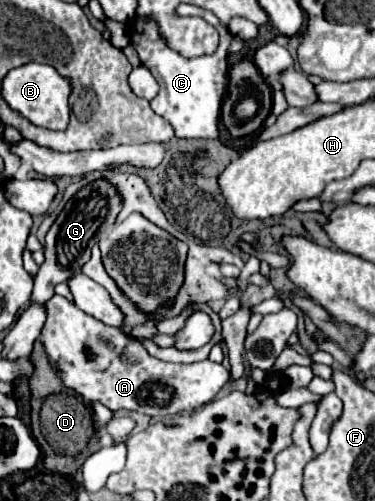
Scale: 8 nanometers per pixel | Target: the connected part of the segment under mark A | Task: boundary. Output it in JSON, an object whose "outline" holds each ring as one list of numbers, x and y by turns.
{"outline":[[55,294,47,302,47,312,41,344,45,346,45,352,53,368,59,372,63,384,81,394,87,402,101,402,113,412,135,410,147,416,191,412,211,402,229,380,229,372,223,368,223,364,211,360,173,364,153,358,139,340,81,312,63,296]]}

